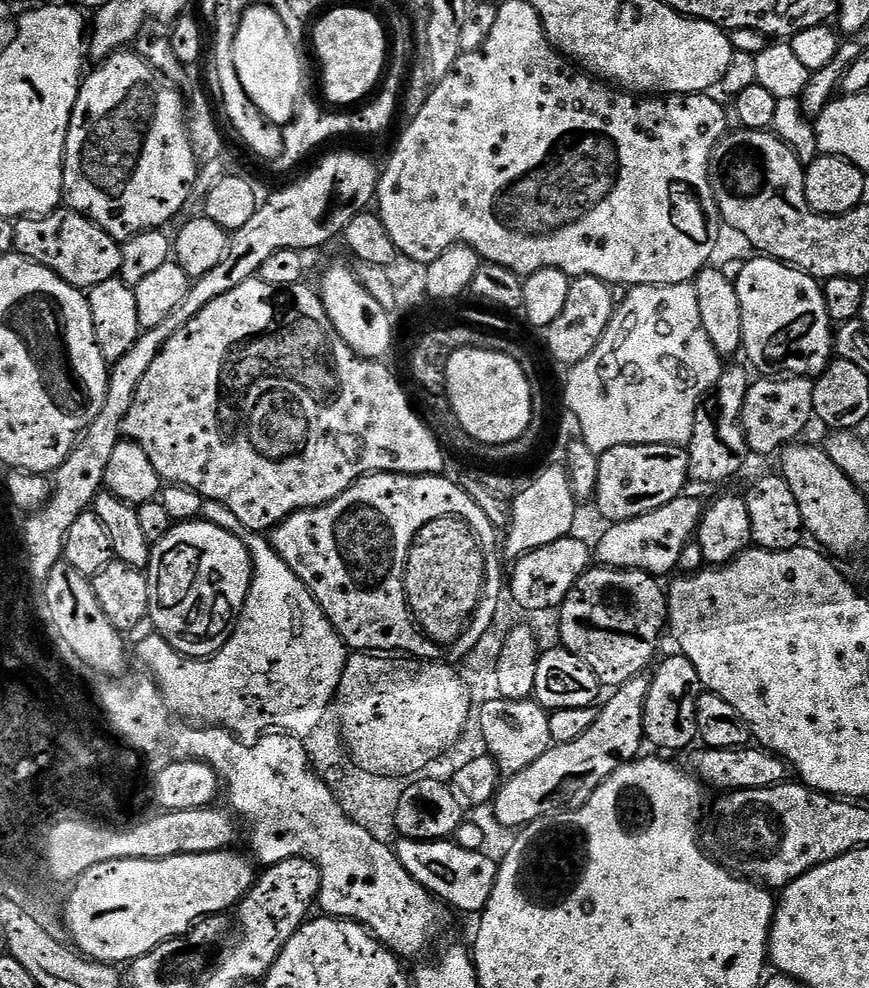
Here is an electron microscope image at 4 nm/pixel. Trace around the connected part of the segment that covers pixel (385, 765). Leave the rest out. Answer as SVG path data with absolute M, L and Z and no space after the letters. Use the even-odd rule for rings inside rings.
M352 654L344 666L338 693L340 734L349 757L372 776L416 778L443 752L448 752L460 740L468 715L473 715L474 701L464 677L445 662L415 658L389 658L384 654Z

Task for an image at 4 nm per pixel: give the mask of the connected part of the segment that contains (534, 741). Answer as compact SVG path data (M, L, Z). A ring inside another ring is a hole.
M503 698L485 699L479 705L480 736L484 739L487 755L496 761L505 777L512 777L516 772L526 770L546 750L553 747L550 738L550 715L535 699L505 700Z

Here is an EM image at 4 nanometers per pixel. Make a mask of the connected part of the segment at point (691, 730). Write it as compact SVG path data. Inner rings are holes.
M673 654L662 660L655 665L656 673L651 673L650 676L650 690L646 694L646 710L644 711L644 734L647 743L653 744L656 748L688 750L693 747L697 739L696 715L698 714L698 698L702 691L698 670L694 670L691 662L679 654Z

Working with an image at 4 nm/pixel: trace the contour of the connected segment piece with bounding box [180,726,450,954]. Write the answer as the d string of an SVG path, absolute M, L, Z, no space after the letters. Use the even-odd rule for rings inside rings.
M188 726L184 733L180 736L180 748L185 757L200 760L202 763L208 763L220 776L223 787L228 792L227 807L242 821L243 827L246 829L246 840L248 836L248 844L252 847L251 855L257 861L261 860L261 865L277 864L286 858L294 858L295 856L305 856L307 860L313 860L320 867L320 894L318 897L318 908L325 916L334 916L337 920L353 920L358 922L364 928L368 929L372 935L386 945L387 948L395 950L397 953L404 952L424 952L436 940L436 935L443 930L448 924L448 915L450 909L442 900L436 899L432 893L426 891L414 878L410 878L410 874L406 870L406 866L402 866L402 862L396 857L393 845L380 839L375 831L372 832L368 828L363 828L360 824L355 824L350 817L344 813L345 805L332 792L331 783L321 773L317 772L316 767L310 762L308 751L304 745L303 739L299 736L285 734L279 730L269 731L267 734L261 735L260 740L256 740L252 745L243 744L241 737L235 732L228 731L227 728L218 728L215 726Z

